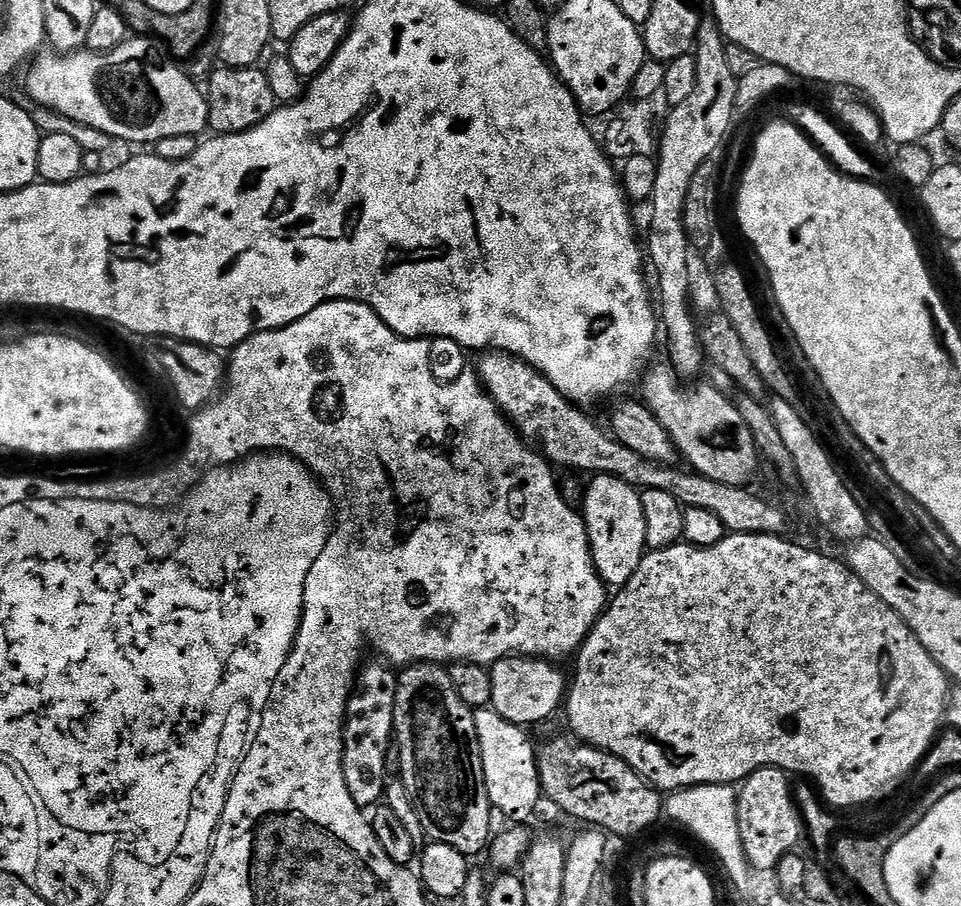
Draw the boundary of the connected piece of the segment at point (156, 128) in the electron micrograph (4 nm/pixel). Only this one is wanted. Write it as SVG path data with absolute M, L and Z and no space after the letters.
M129 38L122 46L109 52L81 50L67 54L37 55L27 65L28 77L24 80L24 88L34 103L41 104L41 109L54 111L73 125L81 124L101 131L116 142L125 140L128 144L152 146L162 138L203 137L209 131L209 126L208 102L201 85L199 88L182 69L167 64L156 53L151 42L148 38Z

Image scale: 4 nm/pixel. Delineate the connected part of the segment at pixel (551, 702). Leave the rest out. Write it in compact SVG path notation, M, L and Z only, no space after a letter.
M508 656L491 665L493 711L510 724L529 726L548 720L556 711L561 711L566 700L566 676L559 672L555 663L530 656Z

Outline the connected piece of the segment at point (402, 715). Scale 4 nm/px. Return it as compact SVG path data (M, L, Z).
M413 664L405 667L399 673L398 683L396 685L396 697L394 698L394 710L392 711L392 730L394 733L394 752L400 755L400 776L399 783L406 786L406 794L410 794L410 802L414 802L414 810L418 810L418 822L422 822L422 830L425 837L429 841L452 846L454 850L462 853L462 855L475 858L476 855L483 853L489 847L490 837L493 835L492 816L493 809L488 802L488 794L484 791L484 785L481 777L478 775L477 769L474 767L474 756L468 753L468 744L470 748L470 740L456 733L456 716L467 713L467 707L461 703L459 696L449 683L449 677L446 675L445 669L432 664Z

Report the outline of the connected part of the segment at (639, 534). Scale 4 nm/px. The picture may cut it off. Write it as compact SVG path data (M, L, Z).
M593 475L584 496L582 515L592 547L592 566L609 589L623 588L638 570L646 555L646 524L640 492L617 476Z

